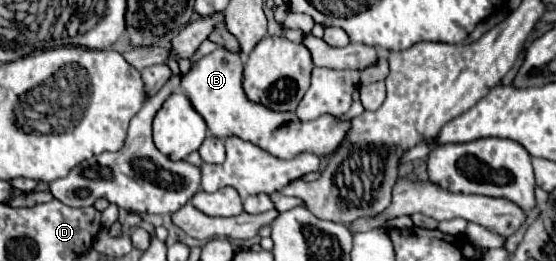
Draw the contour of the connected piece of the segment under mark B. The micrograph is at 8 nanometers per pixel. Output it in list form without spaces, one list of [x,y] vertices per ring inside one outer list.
[[[218,48],[204,58],[192,62],[190,70],[180,80],[180,90],[190,100],[192,108],[204,118],[208,130],[216,138],[238,136],[248,140],[268,154],[290,160],[300,152],[312,152],[316,156],[332,156],[350,130],[350,120],[340,120],[336,116],[324,114],[316,120],[302,122],[296,112],[276,112],[268,110],[264,104],[248,100],[242,86],[242,60],[240,52],[230,52],[226,48]]]

